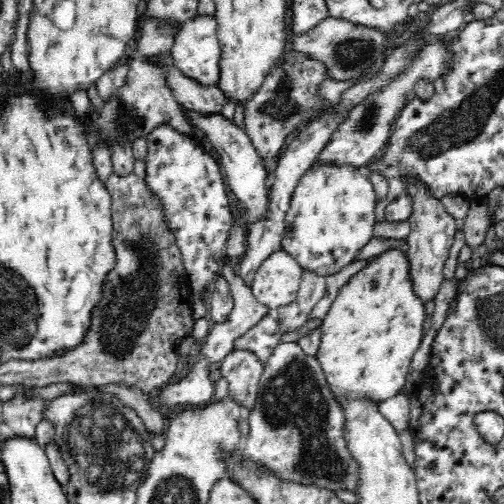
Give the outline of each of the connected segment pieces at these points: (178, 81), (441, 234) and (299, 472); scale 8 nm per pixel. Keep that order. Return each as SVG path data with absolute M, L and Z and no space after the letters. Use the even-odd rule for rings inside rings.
M170 54L146 55L145 61L161 70L167 87L178 104L202 113L220 113L222 110L227 98L218 84L203 85L187 77L174 64Z
M414 173L402 175L401 179L404 184L404 192L411 200L411 215L407 218L409 233L405 239L408 261L410 261L410 273L414 279L416 293L424 299L424 302L430 302L445 280L442 269L448 258L448 250L450 250L457 233L456 222L444 208L441 199L433 196L426 181L422 181L422 178Z
M280 342L274 348L264 364L255 410L247 420L250 432L241 450L244 457L265 464L283 480L314 484L330 490L344 487L353 491L358 480L358 467L351 460L343 442L343 415L339 402L335 399L317 356L306 354L299 342Z

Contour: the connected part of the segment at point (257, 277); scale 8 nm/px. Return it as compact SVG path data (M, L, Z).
M283 249L269 254L259 264L251 280L254 296L275 309L296 298L303 268Z

